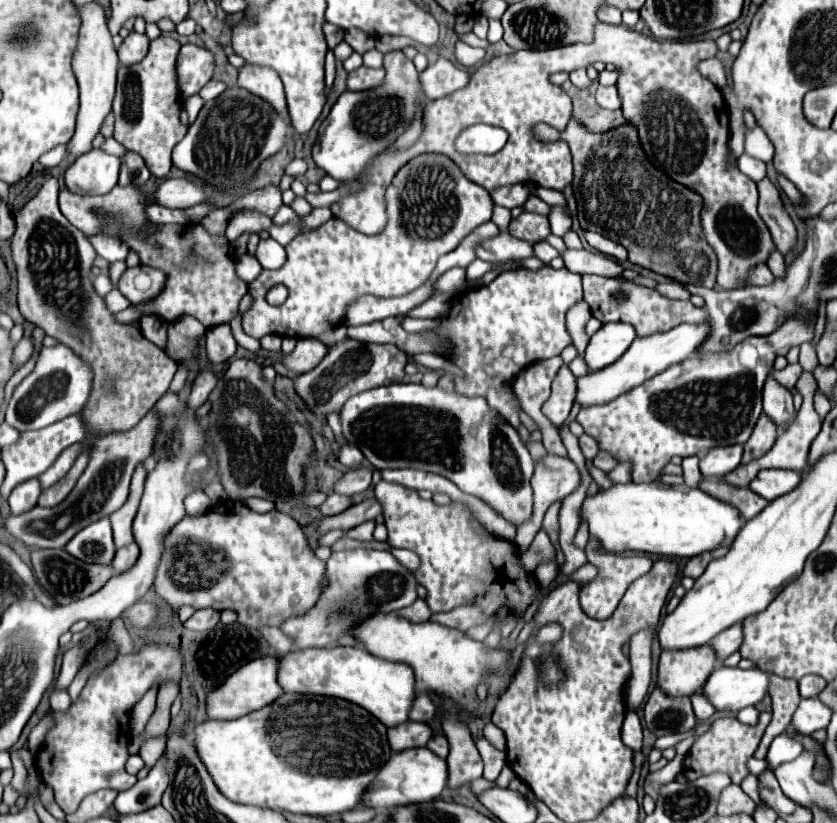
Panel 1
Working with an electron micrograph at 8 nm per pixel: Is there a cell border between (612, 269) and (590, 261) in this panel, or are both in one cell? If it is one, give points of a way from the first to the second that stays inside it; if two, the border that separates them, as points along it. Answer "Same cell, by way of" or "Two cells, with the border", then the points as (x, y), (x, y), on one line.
Same cell, by way of (601, 264)

